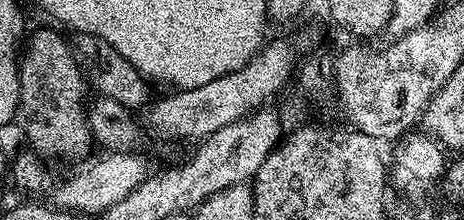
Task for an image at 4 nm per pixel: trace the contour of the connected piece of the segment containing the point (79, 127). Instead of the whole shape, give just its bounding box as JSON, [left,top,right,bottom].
[17,29,91,160]

